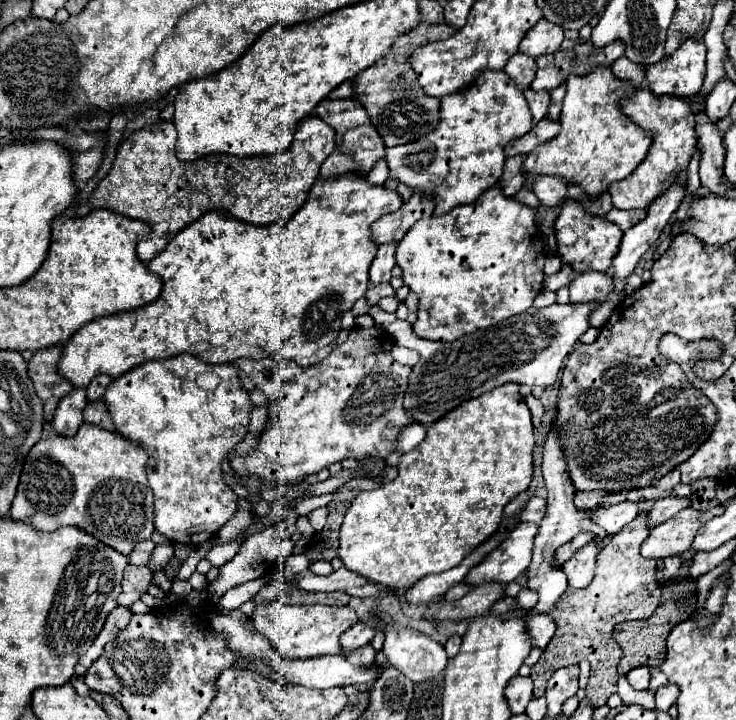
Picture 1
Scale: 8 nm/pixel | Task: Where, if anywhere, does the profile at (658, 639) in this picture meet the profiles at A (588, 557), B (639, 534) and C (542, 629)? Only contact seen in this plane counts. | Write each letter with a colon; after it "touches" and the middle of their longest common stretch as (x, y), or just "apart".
A: apart
B: touches (621, 622)
C: apart

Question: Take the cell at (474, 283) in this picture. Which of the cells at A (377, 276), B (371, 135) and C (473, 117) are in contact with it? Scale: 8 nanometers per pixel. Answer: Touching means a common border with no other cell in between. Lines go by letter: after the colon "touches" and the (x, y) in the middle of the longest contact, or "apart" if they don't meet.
A: touches (394, 254)
B: apart
C: touches (466, 204)

